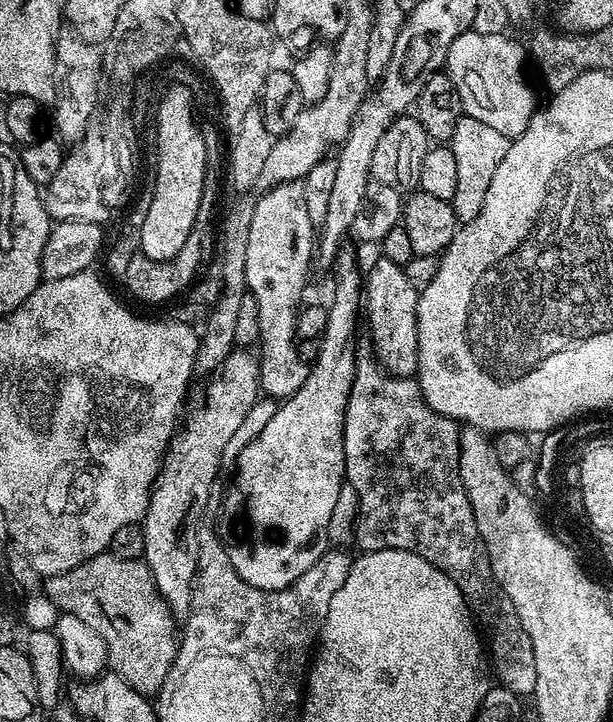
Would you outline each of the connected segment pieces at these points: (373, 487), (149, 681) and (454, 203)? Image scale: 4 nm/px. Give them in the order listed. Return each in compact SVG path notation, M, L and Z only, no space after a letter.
M371 347L356 349L354 382L344 415L344 475L357 492L355 547L360 552L397 548L417 552L426 562L442 570L458 586L468 604L483 639L486 652L492 655L499 687L510 690L517 698L531 697L536 690L538 670L534 662L534 646L518 618L518 610L500 588L488 564L488 554L478 534L472 507L460 477L460 440L458 424L440 416L420 394L420 385L407 376L389 376L381 370Z
M103 552L95 555L94 558L87 559L86 562L80 563L76 567L72 567L68 571L64 571L60 575L45 577L42 583L44 583L44 587L42 587L43 595L48 597L52 604L54 604L61 613L81 619L82 622L85 622L86 626L92 627L94 632L102 638L104 644L106 644L108 668L111 671L123 678L123 680L138 693L147 696L154 696L159 693L161 684L165 681L166 674L169 673L170 666L173 664L173 660L176 657L176 652L179 648L178 624L175 617L170 612L168 604L162 599L161 595L158 594L157 588L154 586L152 575L149 572L149 568L145 566L141 559L123 559L122 557L115 555L113 552Z
M461 115L454 126L450 147L454 154L454 163L458 165L458 183L450 203L461 225L474 222L474 218L478 218L482 202L486 202L486 190L490 190L490 181L494 179L494 170L498 170L502 158L506 158L509 143L510 137L498 134L498 130L486 126L486 122L478 122L478 118Z

